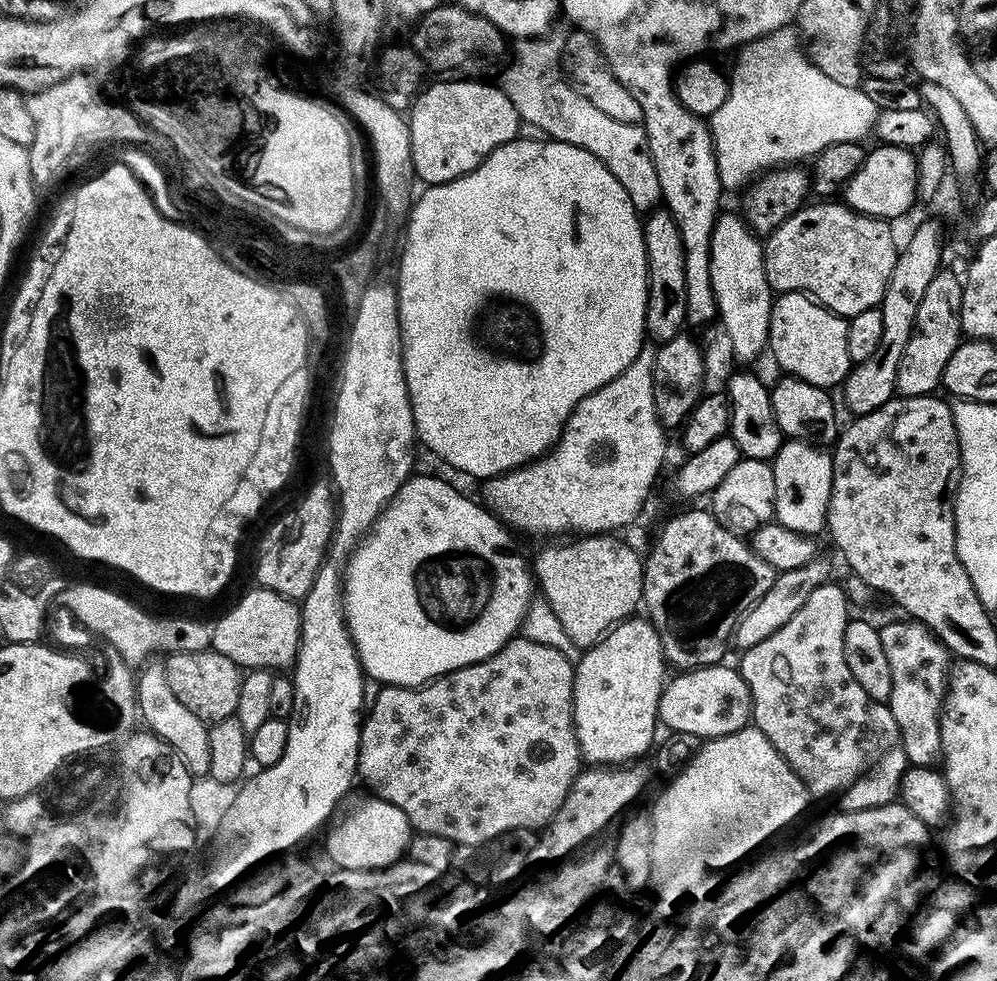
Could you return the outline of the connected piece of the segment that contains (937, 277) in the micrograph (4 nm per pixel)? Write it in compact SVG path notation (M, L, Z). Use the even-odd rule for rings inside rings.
M937 270L930 278L926 292L918 305L916 321L901 366L897 372L896 392L901 396L930 396L941 387L946 370L946 362L954 350L962 343L960 330L960 294L962 280L952 272Z

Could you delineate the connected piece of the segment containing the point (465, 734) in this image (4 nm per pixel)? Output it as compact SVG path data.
M517 634L490 658L447 672L444 676L429 680L427 684L415 688L381 687L381 692L377 694L373 704L371 701L360 725L360 753L356 763L359 779L364 779L364 784L368 787L365 789L371 795L398 806L398 810L406 814L409 824L417 833L438 834L442 838L450 838L463 844L485 844L487 840L498 838L516 828L543 829L558 810L558 806L562 806L570 786L582 771L582 757L572 717L575 677L574 665L566 658L566 654L562 654L562 650L554 650L554 646L542 646L542 642L527 640L523 634Z

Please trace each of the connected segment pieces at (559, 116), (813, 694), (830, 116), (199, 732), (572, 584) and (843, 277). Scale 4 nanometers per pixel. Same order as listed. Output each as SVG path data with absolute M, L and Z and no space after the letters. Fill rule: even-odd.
M521 39L514 52L516 73L512 76L510 95L520 111L521 121L525 125L533 124L540 131L537 133L549 140L566 142L594 154L594 158L598 158L598 162L602 162L602 166L606 166L606 170L610 170L610 174L614 174L614 178L622 182L622 190L626 190L637 213L647 214L653 211L661 203L660 187L654 162L650 158L643 123L614 122L614 118L602 114L602 110L598 110L598 106L590 102L588 95L573 83L570 76L568 81L568 76L564 73L563 42L548 39Z
M829 582L818 586L818 590L814 590L814 594L810 594L810 598L806 598L802 610L798 610L798 614L794 614L794 618L790 618L790 622L786 622L786 626L782 626L782 630L774 630L774 634L770 634L770 638L764 639L763 642L758 642L758 646L743 649L741 656L744 657L741 658L740 664L738 663L738 671L742 674L752 699L751 723L758 730L762 730L762 734L766 734L770 746L774 746L774 750L778 750L778 754L782 754L782 758L792 767L796 777L803 782L805 790L808 791L808 795L813 801L825 800L830 806L829 809L841 812L870 810L883 804L893 803L897 799L900 784L904 780L904 771L910 766L906 758L906 750L902 746L902 734L898 730L898 722L894 722L894 714L888 708L887 703L870 698L870 694L866 694L866 690L862 690L862 686L858 686L854 674L850 674L850 666L846 666L844 639L846 638L846 626L850 619L848 612L850 612L850 605L847 594L839 583Z
M792 26L779 28L743 49L737 80L731 83L726 102L722 102L710 118L716 166L725 189L743 189L753 178L771 169L804 162L800 160L815 157L831 144L863 141L863 136L873 131L878 111L876 103L865 94L863 87L851 88L808 60L800 49L800 36L794 29Z
M149 663L140 671L142 671L140 681L135 681L134 687L138 693L138 712L143 723L145 720L148 723L145 725L154 730L156 735L163 738L180 755L192 777L207 777L210 770L209 725L194 714L190 714L190 710L186 710L186 706L182 706L178 698L170 696L170 682L166 682L163 663Z
M584 534L572 538L569 544L556 544L548 548L534 564L534 580L544 591L543 599L554 610L562 630L581 648L587 650L612 631L621 620L631 617L637 607L641 607L644 598L644 560L628 544L623 544L616 534Z
M844 202L816 203L820 204L809 203L783 217L763 241L766 282L773 293L802 292L845 318L877 307L893 266L891 259L879 260L889 225L875 216L856 212Z

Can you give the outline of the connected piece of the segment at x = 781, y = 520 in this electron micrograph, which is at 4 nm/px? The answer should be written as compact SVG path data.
M785 439L776 459L771 461L774 476L775 523L800 532L804 536L815 537L816 532L823 533L828 522L828 507L832 493L832 458L823 447L809 444L806 440Z

